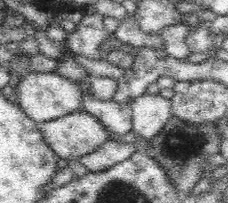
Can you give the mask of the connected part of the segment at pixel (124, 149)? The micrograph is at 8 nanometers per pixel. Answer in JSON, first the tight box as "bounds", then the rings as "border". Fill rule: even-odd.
{"bounds":[79,139,136,173],"border":[[[109,139],[106,143],[102,143],[96,151],[88,153],[88,156],[83,156],[79,162],[90,173],[104,172],[106,169],[127,161],[134,152],[136,152],[134,144]]]}

